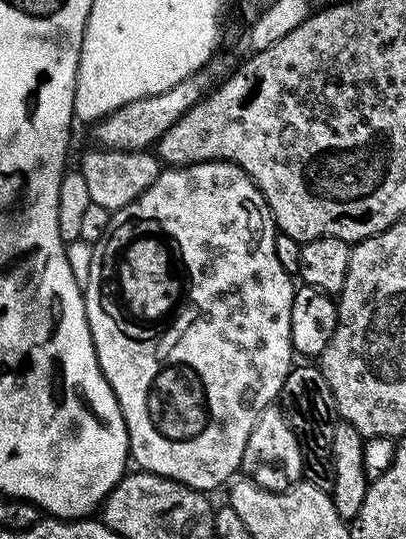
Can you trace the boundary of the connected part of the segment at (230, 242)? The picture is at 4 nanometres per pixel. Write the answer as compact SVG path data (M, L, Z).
M200 161L194 165L162 168L147 191L110 216L107 231L94 248L90 275L83 287L85 314L99 367L107 383L111 383L111 391L115 391L115 399L119 399L119 411L123 411L127 423L129 455L138 470L200 491L219 488L233 472L236 474L240 470L243 447L247 447L251 427L255 427L259 415L280 398L283 383L295 364L291 343L291 303L295 284L283 263L279 263L279 255L275 255L278 232L271 207L259 187L238 165L229 161Z

